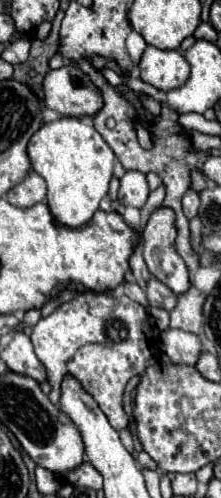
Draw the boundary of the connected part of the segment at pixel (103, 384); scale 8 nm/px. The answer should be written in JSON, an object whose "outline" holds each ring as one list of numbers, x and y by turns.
{"outline":[[82,292,74,300,58,306,50,316,40,318,40,322,32,328,30,338,32,338,34,352,36,352,38,360,46,368,48,382,52,384,52,392,48,394,52,404,56,404,58,398,60,398,60,382,62,382,64,374,72,374,94,396,94,400,98,402,98,406,102,408,102,412,110,420,110,424,116,430,126,428,128,426,128,416,126,416,124,406,122,406,122,396,124,396,126,382,132,376,140,376,148,366,158,362,158,358,156,358,158,350,156,350,156,340,154,340,152,330,154,328,148,322,146,310,140,304,136,304,128,296,108,296,108,294,96,294,96,292]]}

